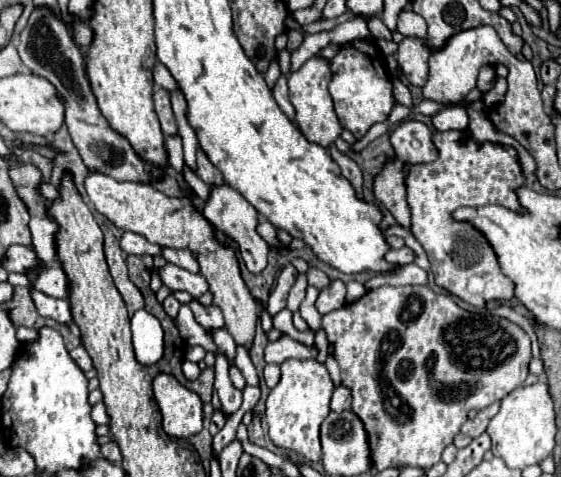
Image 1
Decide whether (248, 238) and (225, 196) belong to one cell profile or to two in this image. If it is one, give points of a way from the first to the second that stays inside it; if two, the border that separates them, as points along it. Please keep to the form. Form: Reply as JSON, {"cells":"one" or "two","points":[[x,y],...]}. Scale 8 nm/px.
{"cells":"one","points":[[245,237],[238,216]]}

